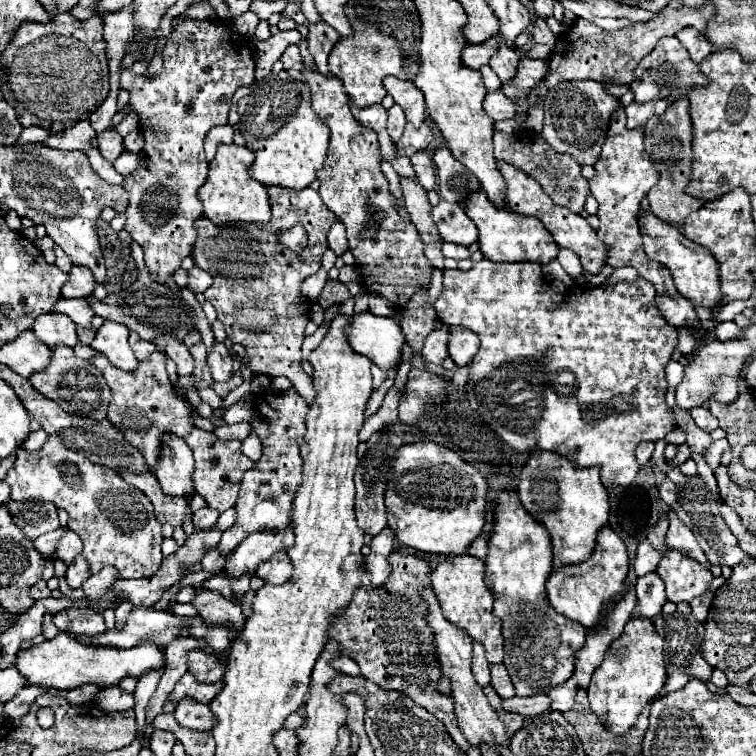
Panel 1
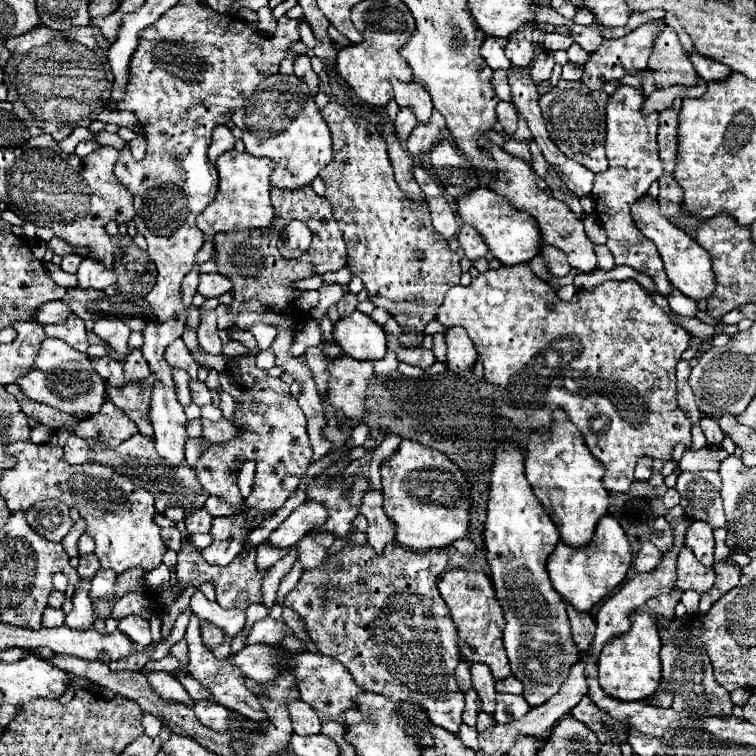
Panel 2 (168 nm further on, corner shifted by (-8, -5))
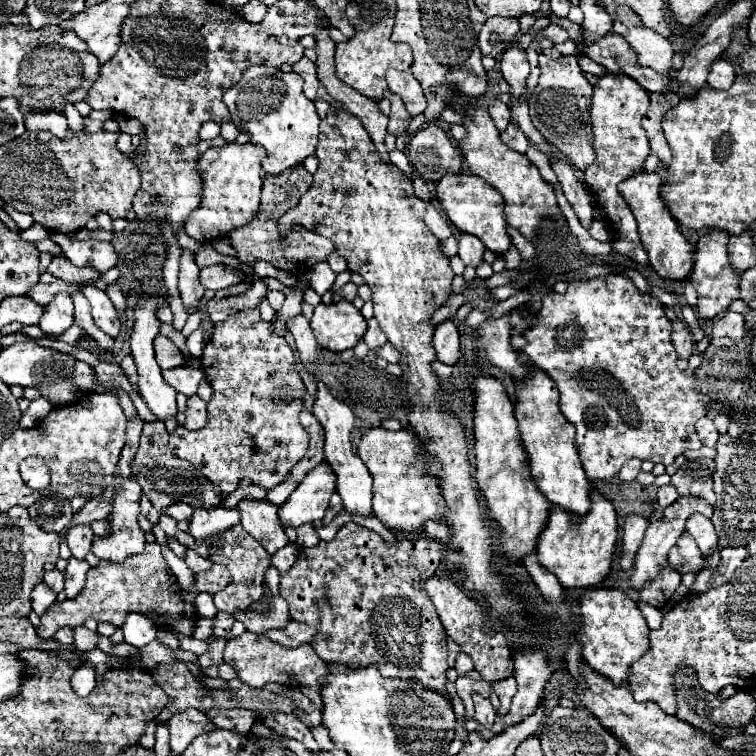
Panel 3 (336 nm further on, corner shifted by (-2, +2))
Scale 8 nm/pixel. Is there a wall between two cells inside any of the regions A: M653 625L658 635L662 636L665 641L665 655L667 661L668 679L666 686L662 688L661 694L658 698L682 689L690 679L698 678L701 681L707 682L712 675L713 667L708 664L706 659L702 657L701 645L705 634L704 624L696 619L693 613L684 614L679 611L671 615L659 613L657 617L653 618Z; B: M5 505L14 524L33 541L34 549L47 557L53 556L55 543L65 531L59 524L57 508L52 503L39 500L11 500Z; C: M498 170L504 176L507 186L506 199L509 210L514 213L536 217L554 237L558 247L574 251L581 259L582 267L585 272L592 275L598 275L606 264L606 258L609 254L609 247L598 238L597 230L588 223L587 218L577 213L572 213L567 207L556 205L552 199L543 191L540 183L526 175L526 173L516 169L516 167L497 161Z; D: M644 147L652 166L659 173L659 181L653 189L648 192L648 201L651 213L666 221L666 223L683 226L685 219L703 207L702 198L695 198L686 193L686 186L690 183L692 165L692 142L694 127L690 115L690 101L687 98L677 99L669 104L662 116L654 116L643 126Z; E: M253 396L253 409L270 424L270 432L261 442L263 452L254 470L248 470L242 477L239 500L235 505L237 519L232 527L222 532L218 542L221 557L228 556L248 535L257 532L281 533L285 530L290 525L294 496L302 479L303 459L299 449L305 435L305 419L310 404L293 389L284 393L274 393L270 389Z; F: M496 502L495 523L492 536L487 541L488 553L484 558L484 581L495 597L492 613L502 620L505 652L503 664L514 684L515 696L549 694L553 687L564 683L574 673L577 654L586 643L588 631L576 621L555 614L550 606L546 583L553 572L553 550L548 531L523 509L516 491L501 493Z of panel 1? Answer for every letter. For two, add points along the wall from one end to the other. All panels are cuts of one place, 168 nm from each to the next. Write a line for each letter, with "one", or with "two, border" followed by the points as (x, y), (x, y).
A: one
B: two, border (60, 527), (38, 536), (33, 542)
C: one
D: one
E: one
F: one

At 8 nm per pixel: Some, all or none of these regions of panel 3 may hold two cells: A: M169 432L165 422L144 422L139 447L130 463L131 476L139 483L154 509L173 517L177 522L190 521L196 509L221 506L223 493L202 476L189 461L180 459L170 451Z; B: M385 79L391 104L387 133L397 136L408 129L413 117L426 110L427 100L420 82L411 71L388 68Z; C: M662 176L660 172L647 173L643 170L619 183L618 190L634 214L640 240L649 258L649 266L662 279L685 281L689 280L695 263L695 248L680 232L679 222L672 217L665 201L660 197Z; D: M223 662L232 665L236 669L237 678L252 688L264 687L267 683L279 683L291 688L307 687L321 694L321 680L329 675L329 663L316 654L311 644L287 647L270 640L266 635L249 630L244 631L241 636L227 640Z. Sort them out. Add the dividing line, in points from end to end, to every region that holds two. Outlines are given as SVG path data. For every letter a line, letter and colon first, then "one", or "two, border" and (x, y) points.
A: two, border (194, 510), (185, 502), (176, 501), (170, 504), (164, 512)
B: two, border (388, 94), (396, 94), (412, 117)
C: one
D: one

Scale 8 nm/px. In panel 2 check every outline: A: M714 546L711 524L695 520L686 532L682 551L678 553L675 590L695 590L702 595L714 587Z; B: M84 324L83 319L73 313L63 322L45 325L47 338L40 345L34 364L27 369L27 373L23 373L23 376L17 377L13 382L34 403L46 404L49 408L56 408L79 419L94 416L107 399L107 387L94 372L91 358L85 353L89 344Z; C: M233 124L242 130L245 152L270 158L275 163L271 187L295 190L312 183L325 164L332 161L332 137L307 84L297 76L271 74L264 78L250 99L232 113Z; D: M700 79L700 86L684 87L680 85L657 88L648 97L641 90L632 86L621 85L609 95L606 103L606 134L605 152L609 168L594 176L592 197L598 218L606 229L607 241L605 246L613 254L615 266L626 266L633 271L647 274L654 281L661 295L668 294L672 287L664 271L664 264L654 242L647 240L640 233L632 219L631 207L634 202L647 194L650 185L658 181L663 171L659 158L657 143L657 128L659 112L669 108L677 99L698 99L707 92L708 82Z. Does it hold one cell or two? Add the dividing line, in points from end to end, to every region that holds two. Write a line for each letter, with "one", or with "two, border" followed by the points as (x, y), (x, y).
A: two, border (685, 544), (701, 563), (712, 567)
B: two, border (47, 337), (64, 340), (75, 349), (84, 352)
C: one
D: two, border (645, 97), (642, 103), (642, 111), (645, 114), (651, 111), (658, 113)

